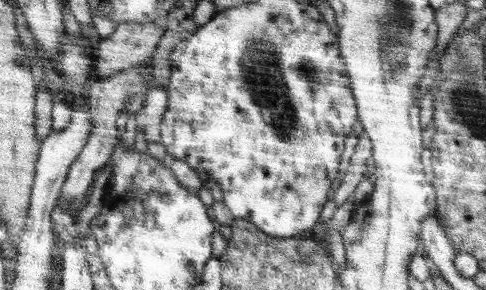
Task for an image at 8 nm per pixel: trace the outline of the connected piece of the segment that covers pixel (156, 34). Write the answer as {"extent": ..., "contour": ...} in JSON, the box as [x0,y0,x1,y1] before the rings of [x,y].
{"extent":[94,19,166,79],"contour":[[[163,19],[154,23],[124,23],[117,26],[114,34],[102,39],[95,45],[94,67],[99,72],[101,79],[113,76],[119,71],[127,71],[131,68],[143,66],[149,63],[157,50],[158,42],[166,32]]]}

